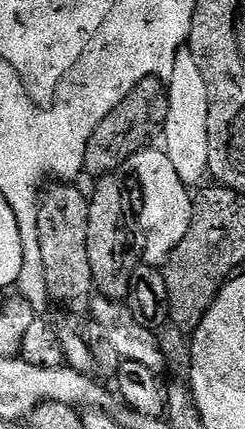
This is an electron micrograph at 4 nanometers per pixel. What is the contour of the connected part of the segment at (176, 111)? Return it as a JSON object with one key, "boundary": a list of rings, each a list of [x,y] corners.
{"boundary":[[[183,47],[174,61],[173,72],[167,77],[167,95],[169,96],[169,111],[161,131],[164,138],[163,149],[172,161],[177,176],[189,188],[200,185],[209,172],[209,138],[208,116],[209,96],[205,78],[200,74],[200,68],[193,59],[190,47]]]}

